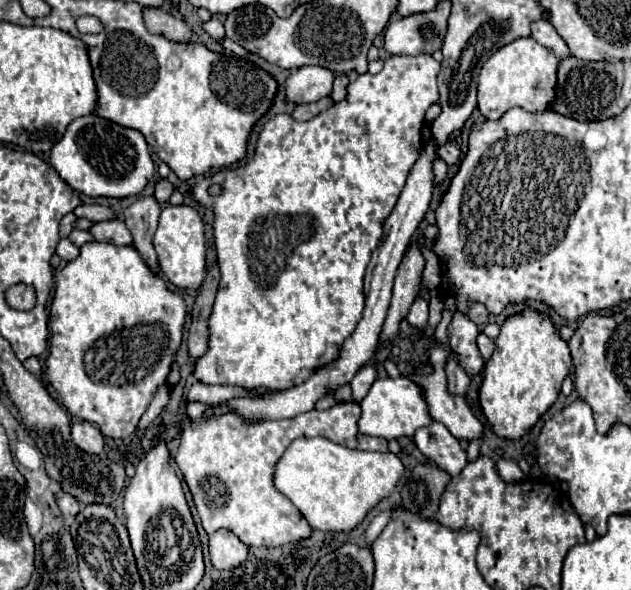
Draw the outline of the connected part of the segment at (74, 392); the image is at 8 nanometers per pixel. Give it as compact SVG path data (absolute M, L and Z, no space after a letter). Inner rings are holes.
M90 241L86 245L80 247L80 255L76 259L72 259L56 277L56 287L54 287L54 299L50 305L50 349L48 349L48 359L46 359L46 379L48 383L54 387L58 401L76 417L80 417L82 421L94 423L98 425L98 429L112 439L126 439L136 431L138 419L142 417L142 413L148 409L152 397L156 395L156 389L160 385L166 383L166 377L170 373L170 367L174 363L174 355L180 347L182 341L182 327L184 327L184 319L186 319L186 303L184 299L170 291L166 281L160 275L154 275L150 271L150 267L146 265L144 257L138 253L136 247L130 245L112 245L112 243L100 243L100 241Z

